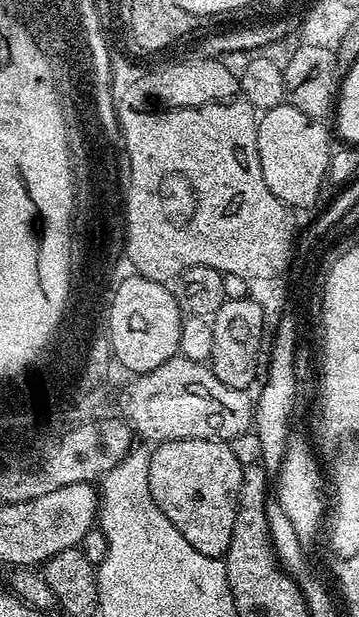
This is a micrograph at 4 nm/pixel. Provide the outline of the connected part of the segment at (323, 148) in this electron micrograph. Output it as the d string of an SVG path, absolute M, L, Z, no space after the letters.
M285 101L280 107L262 112L258 116L257 126L259 129L257 149L261 161L261 173L265 177L265 185L269 185L272 193L292 209L313 206L319 199L319 190L325 187L327 170L329 169L329 161L333 150L331 139L327 136L326 129L323 128L324 124L320 120L305 117L305 113L301 113L301 109L290 107Z

